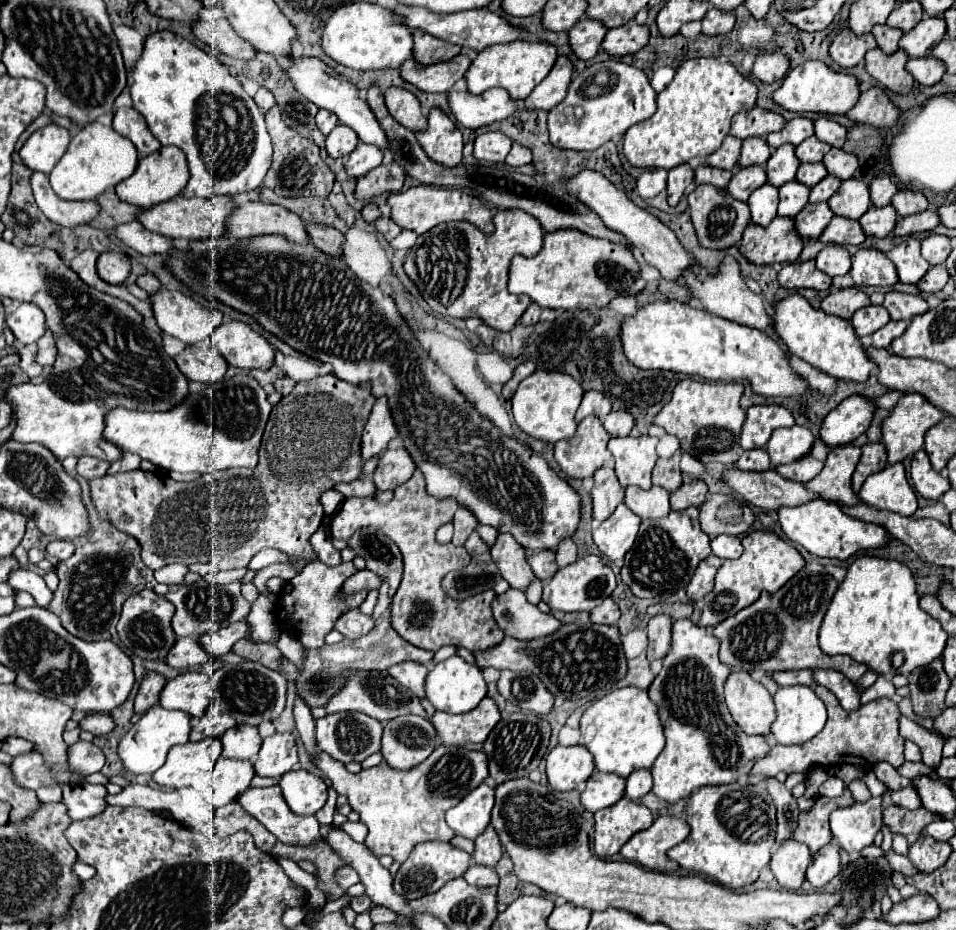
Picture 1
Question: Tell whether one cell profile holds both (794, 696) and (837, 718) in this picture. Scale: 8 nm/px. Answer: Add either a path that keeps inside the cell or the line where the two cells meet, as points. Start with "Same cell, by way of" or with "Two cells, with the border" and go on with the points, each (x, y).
Two cells, with the border (772, 742), (781, 745), (803, 744), (822, 731), (827, 722), (827, 708), (822, 699), (814, 692), (814, 689)

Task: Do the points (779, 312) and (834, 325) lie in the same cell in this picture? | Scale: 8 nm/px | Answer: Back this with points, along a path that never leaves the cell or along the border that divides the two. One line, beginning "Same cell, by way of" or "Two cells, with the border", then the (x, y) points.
Same cell, by way of (806, 330)

